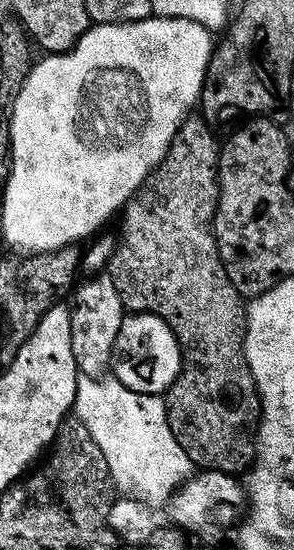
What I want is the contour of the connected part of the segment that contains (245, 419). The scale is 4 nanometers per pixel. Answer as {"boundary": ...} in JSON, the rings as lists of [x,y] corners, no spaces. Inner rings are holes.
{"boundary":[[[189,116],[173,136],[167,157],[152,170],[121,211],[123,235],[118,235],[109,273],[117,284],[124,311],[155,314],[169,324],[183,354],[183,369],[168,388],[169,428],[185,448],[185,456],[205,470],[243,472],[254,463],[261,407],[259,389],[245,352],[247,307],[243,295],[233,288],[215,239],[215,214],[219,211],[221,142],[215,139],[212,123],[203,116]]]}

